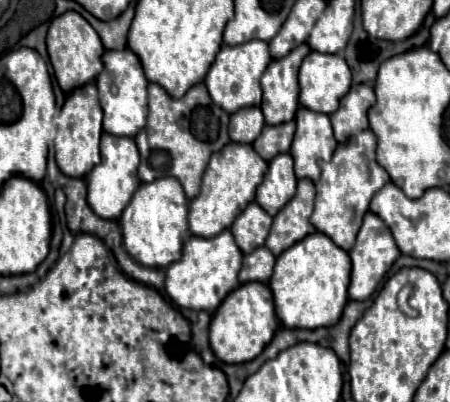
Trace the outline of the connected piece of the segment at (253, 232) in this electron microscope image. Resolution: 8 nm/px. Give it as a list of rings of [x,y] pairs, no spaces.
[[[250,203],[234,221],[234,225],[230,227],[240,251],[244,255],[248,255],[250,251],[258,249],[264,245],[268,231],[272,225],[272,217],[262,211],[262,207],[258,203]]]

